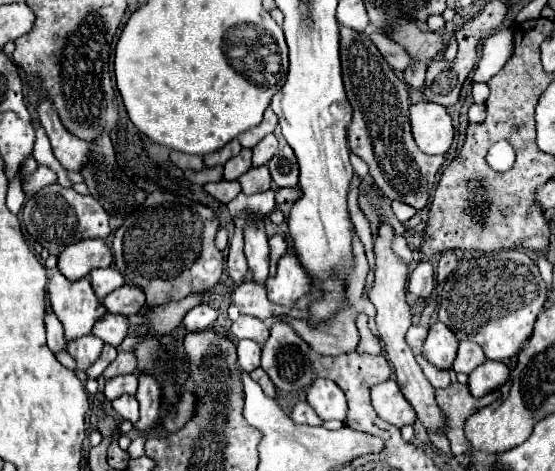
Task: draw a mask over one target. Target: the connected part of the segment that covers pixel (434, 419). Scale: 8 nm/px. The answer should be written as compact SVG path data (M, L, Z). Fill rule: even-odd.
M362 181L360 183L360 197L358 197L358 203L360 203L360 209L364 211L364 215L368 217L370 221L370 227L372 227L372 237L374 237L374 253L376 253L376 281L374 281L374 287L370 291L370 301L374 303L376 307L376 325L378 325L378 331L380 331L380 339L386 347L386 353L388 353L388 361L394 365L394 371L396 371L396 381L404 393L404 397L410 401L410 405L414 407L416 415L418 415L418 421L424 425L426 431L434 431L434 433L446 433L446 427L448 427L448 419L446 415L440 411L436 399L434 399L434 387L430 385L430 381L424 377L420 365L416 363L416 357L410 349L410 345L406 343L406 331L408 327L412 325L412 311L410 311L410 305L406 303L406 281L408 281L408 265L398 259L392 251L392 237L394 237L394 231L390 225L384 223L384 219L374 211L370 199L366 197L366 189L368 189L368 181Z

